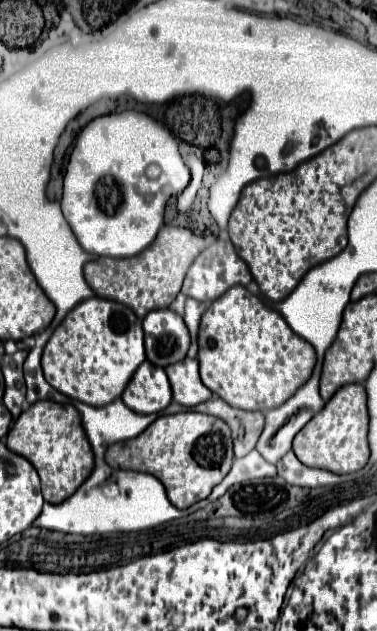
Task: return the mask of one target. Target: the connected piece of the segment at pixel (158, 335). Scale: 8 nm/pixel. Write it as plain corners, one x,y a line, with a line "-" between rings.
170,308
152,310
144,320
146,360
156,366
170,366
186,358
190,348
190,332
180,314

